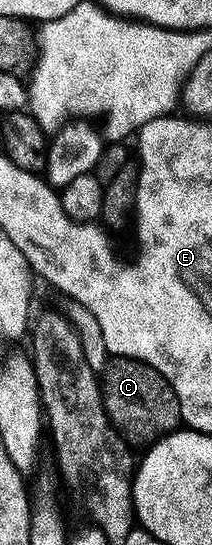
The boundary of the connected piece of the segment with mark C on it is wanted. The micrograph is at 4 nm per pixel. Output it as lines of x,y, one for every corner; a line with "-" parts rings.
112,358
101,372
101,390
111,424
128,444
135,446
136,443
139,449
143,449
164,435
180,430
183,414
177,393
167,378
147,363
140,363
137,359

